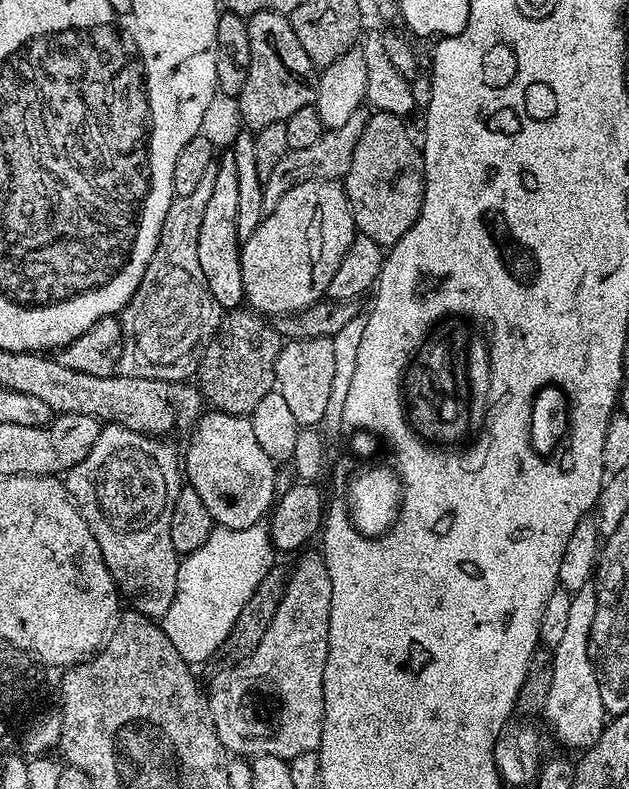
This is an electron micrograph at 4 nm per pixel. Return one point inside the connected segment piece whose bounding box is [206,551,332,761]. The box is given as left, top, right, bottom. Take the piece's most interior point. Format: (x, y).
(271, 703)

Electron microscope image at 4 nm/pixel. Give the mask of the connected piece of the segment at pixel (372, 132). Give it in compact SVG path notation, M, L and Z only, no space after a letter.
M373 111L364 121L364 129L358 138L358 146L354 146L354 158L350 158L350 170L342 178L342 183L352 217L356 223L356 231L366 238L374 238L382 246L391 246L399 242L402 234L414 226L420 217L420 207L424 201L424 154L412 141L408 133L405 117L395 116L389 112Z

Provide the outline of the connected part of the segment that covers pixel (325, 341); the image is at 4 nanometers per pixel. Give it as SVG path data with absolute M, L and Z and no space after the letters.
M329 337L289 340L281 347L276 363L275 387L282 398L286 398L290 411L294 413L294 422L301 426L316 426L323 421L333 379L334 346Z

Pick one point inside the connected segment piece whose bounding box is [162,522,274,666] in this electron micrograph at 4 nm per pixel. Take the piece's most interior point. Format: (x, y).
(214, 582)

